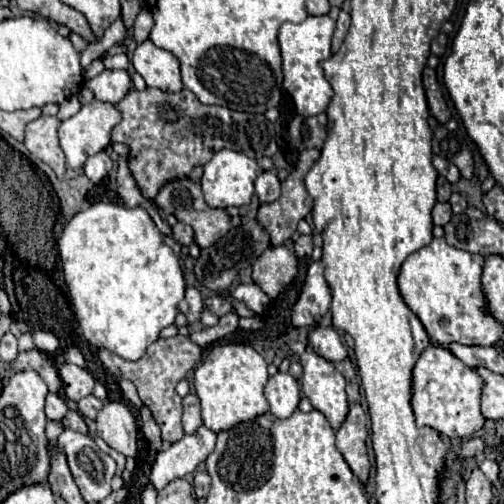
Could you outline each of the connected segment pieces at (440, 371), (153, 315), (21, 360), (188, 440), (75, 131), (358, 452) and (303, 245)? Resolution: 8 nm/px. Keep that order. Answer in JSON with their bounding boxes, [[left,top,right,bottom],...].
[[413,344,485,438],[59,202,185,360],[13,350,61,392],[149,426,215,492],[59,100,121,168],[337,404,369,482],[295,236,313,258]]

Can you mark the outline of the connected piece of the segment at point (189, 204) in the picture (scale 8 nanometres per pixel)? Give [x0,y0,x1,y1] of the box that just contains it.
[155,178,231,248]

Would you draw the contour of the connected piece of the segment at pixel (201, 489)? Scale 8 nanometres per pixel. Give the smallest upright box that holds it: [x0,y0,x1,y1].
[193,470,211,498]

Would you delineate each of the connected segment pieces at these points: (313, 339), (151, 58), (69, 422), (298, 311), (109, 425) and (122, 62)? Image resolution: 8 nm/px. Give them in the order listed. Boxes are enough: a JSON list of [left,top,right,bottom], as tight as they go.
[[309,326,347,362],[133,40,183,92],[61,410,87,434],[291,262,331,326],[95,402,137,456],[102,53,130,70]]

